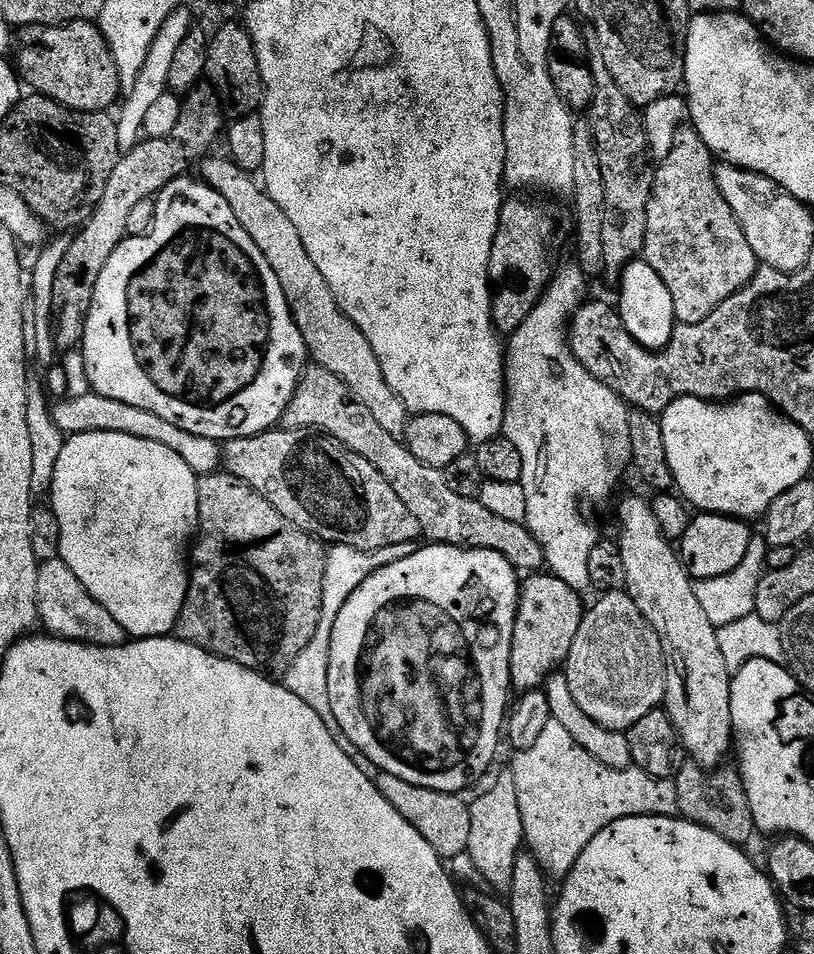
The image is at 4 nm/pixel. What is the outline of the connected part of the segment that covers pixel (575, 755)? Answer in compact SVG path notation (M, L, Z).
M557 720L546 722L546 730L534 746L513 755L510 771L518 790L527 851L549 877L570 874L574 862L594 842L603 828L631 816L680 816L678 790L670 780L659 780L638 767L610 770L598 758L590 758Z

